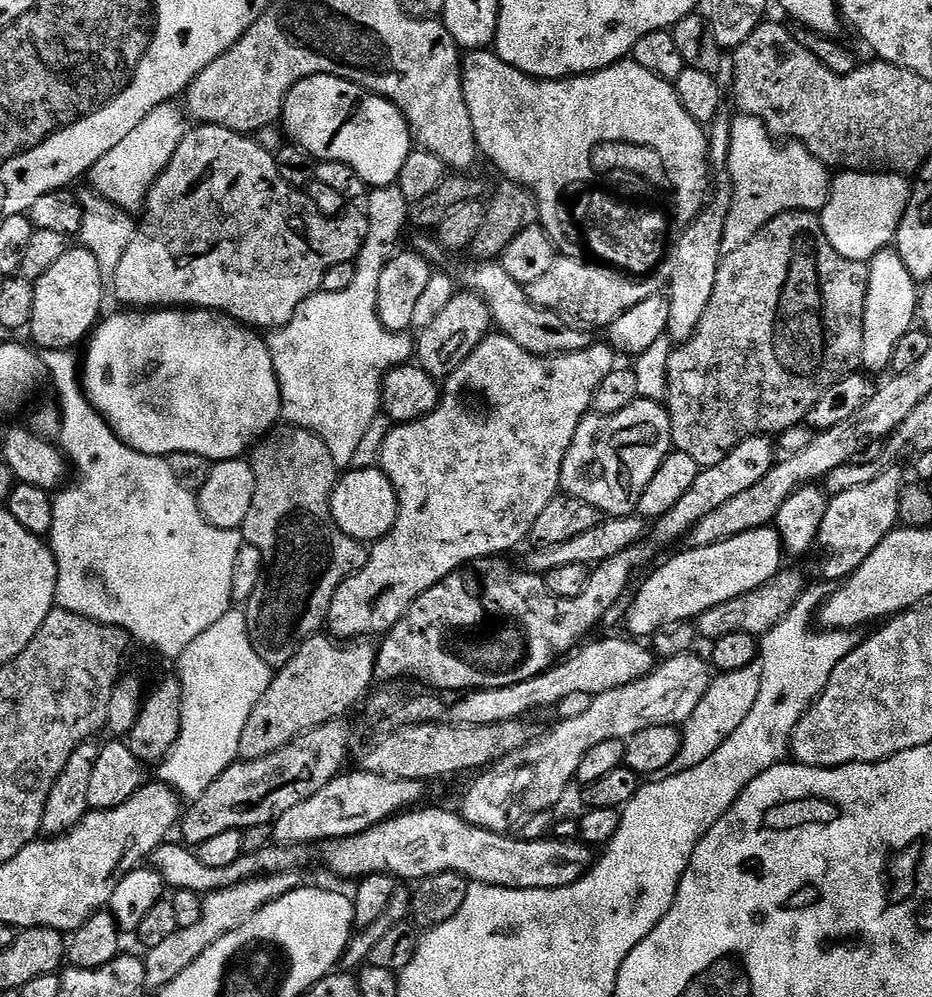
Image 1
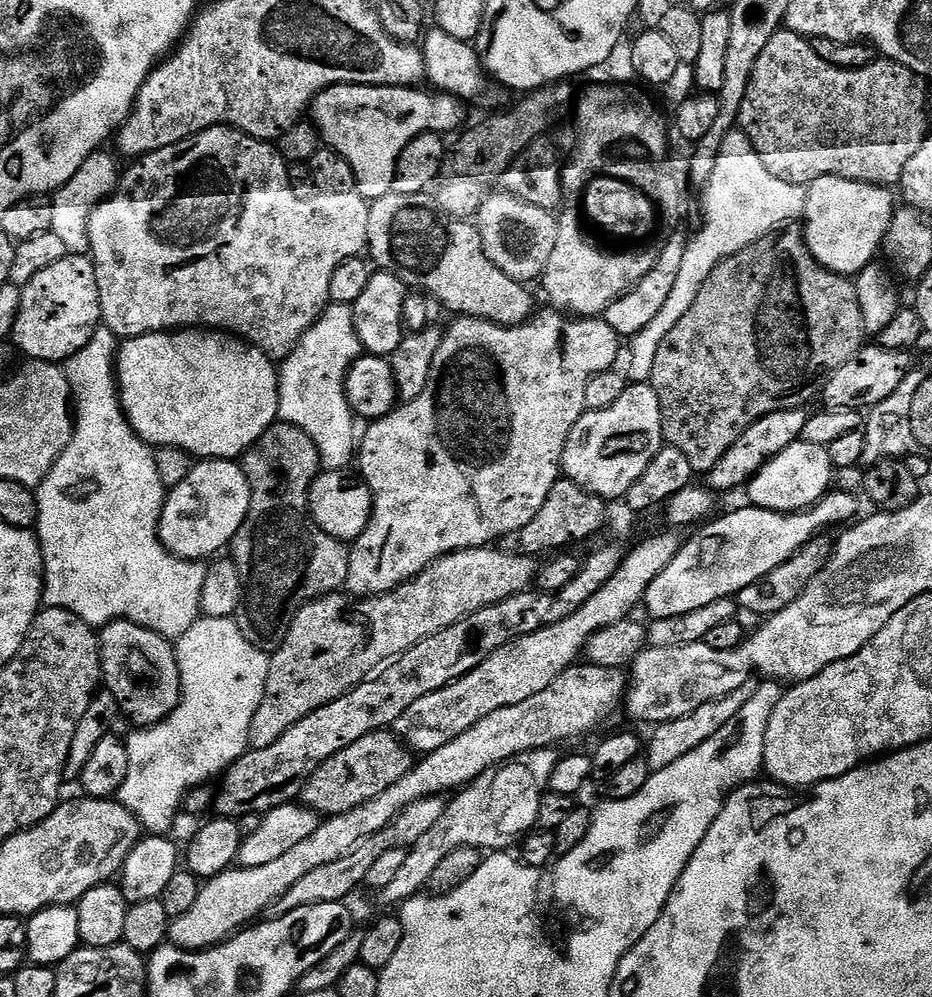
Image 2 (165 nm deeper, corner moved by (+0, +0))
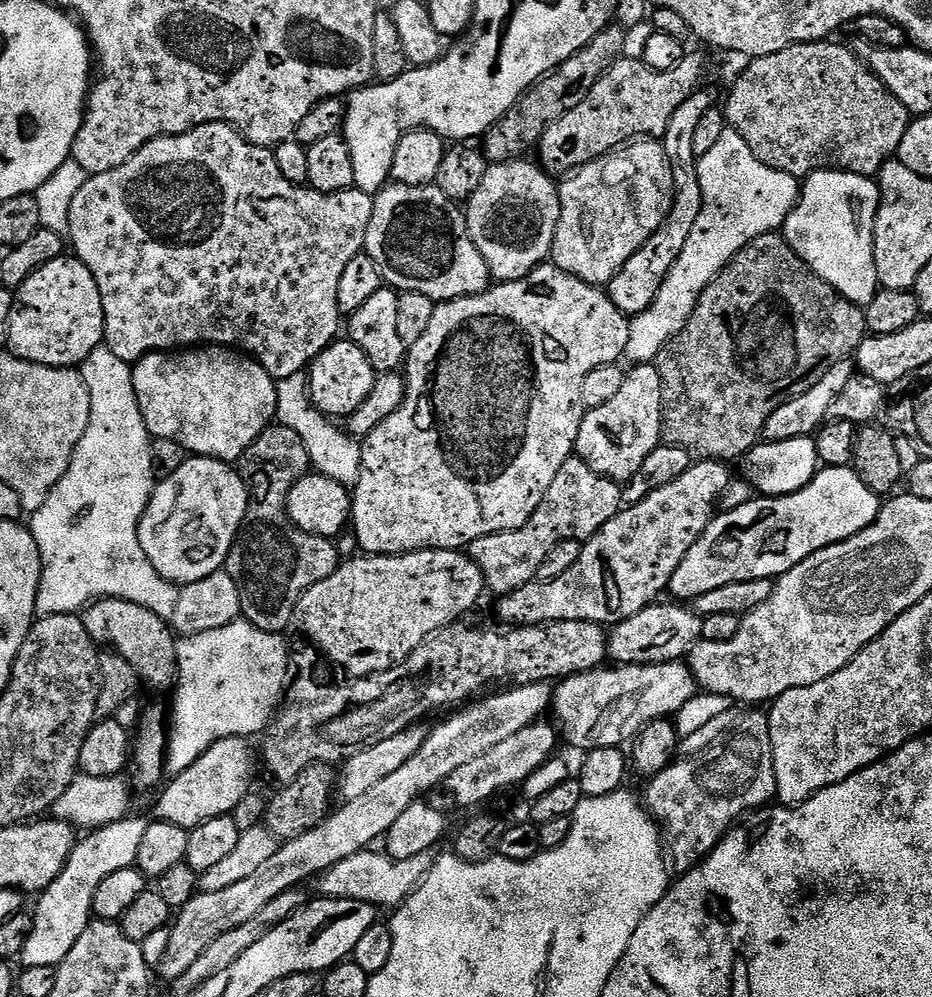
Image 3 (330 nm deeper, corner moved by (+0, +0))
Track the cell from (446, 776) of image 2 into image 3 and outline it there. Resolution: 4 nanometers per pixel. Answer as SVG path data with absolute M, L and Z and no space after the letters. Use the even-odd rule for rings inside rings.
M680 662L666 664L622 664L601 666L593 672L583 672L559 681L555 685L550 703L551 711L556 711L558 719L564 723L562 740L572 748L618 748L627 745L651 722L661 718L675 717L686 702L697 696L698 685L692 673Z

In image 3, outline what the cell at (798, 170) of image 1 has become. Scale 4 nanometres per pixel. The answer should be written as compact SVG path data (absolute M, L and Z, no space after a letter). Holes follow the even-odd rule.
M725 130L722 138L714 142L710 154L699 157L696 178L700 183L700 213L694 222L694 230L690 230L690 238L686 238L686 246L682 246L654 302L642 314L631 317L628 326L628 341L623 355L625 361L629 360L629 365L650 364L655 361L656 355L686 326L704 287L734 259L736 253L741 252L750 242L754 242L754 238L765 236L767 232L783 229L786 218L796 207L802 187L797 177L766 166L753 152L749 152L743 146L738 147L738 137L731 130Z

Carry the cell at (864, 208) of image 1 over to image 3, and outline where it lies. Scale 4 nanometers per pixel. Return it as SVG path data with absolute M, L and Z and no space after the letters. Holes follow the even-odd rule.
M821 170L803 181L796 207L786 218L782 235L812 273L844 296L850 303L863 306L876 297L880 288L874 266L872 221L876 218L878 188L867 175Z

